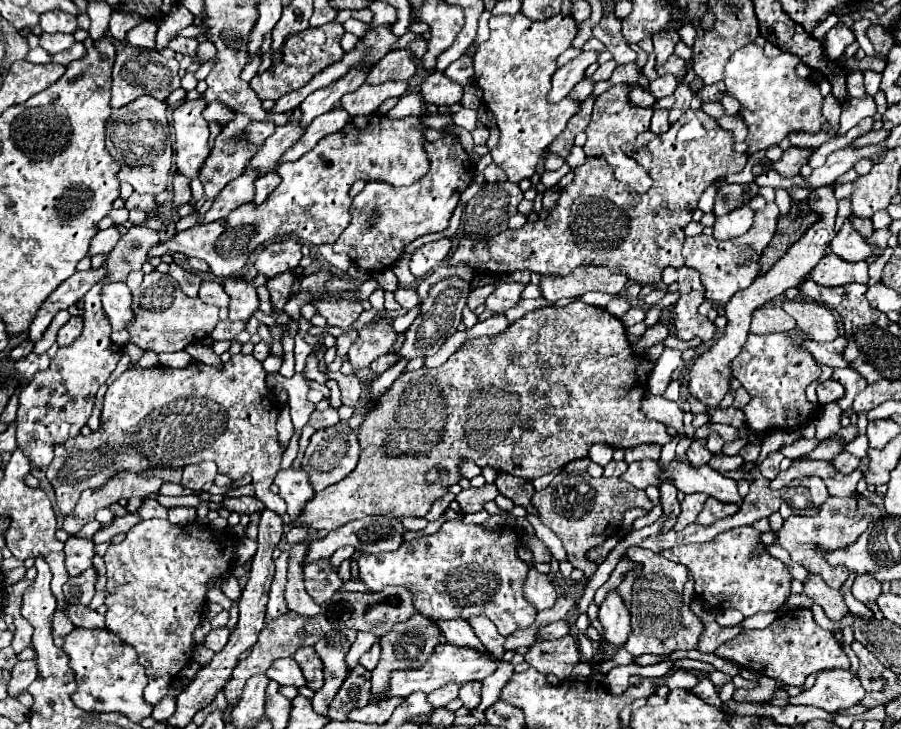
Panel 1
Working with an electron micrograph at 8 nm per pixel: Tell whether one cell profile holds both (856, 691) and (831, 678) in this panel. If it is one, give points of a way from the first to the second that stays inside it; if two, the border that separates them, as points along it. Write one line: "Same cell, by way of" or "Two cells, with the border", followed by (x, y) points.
Same cell, by way of (843, 687)

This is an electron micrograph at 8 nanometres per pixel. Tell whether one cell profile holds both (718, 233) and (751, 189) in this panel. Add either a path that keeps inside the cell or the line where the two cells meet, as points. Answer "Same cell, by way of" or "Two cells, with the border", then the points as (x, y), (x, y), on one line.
Two cells, with the border (716, 218), (722, 217), (723, 215), (728, 215), (731, 211), (739, 209), (739, 207), (748, 206)

